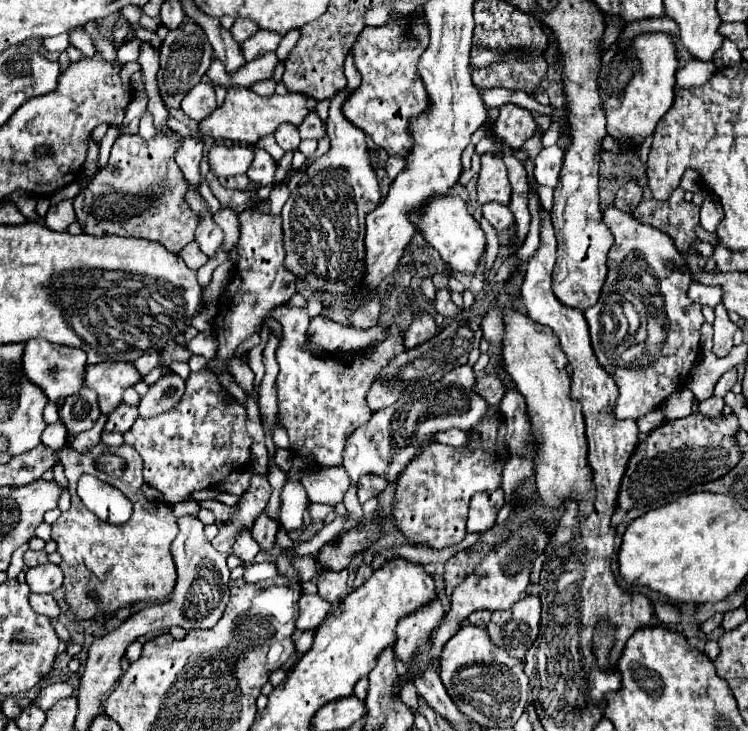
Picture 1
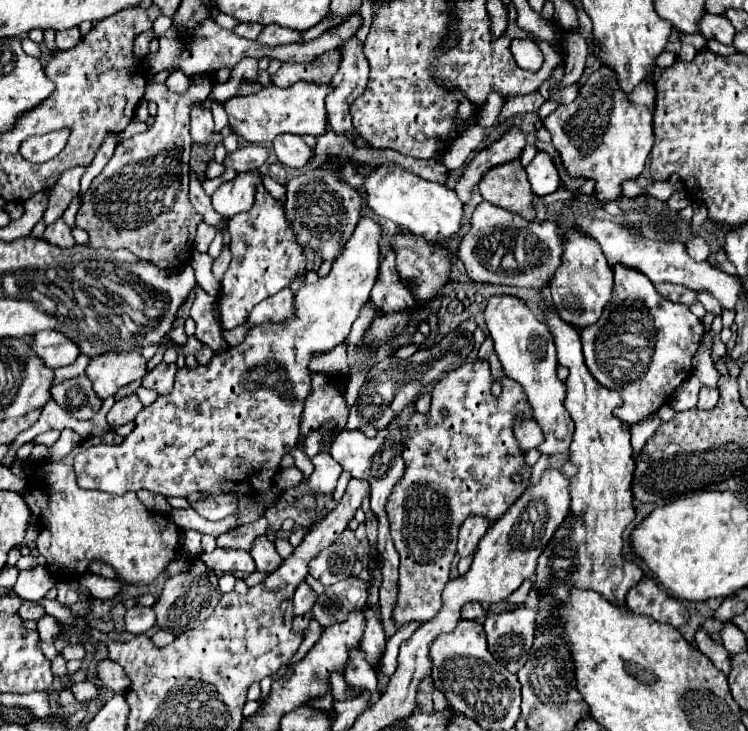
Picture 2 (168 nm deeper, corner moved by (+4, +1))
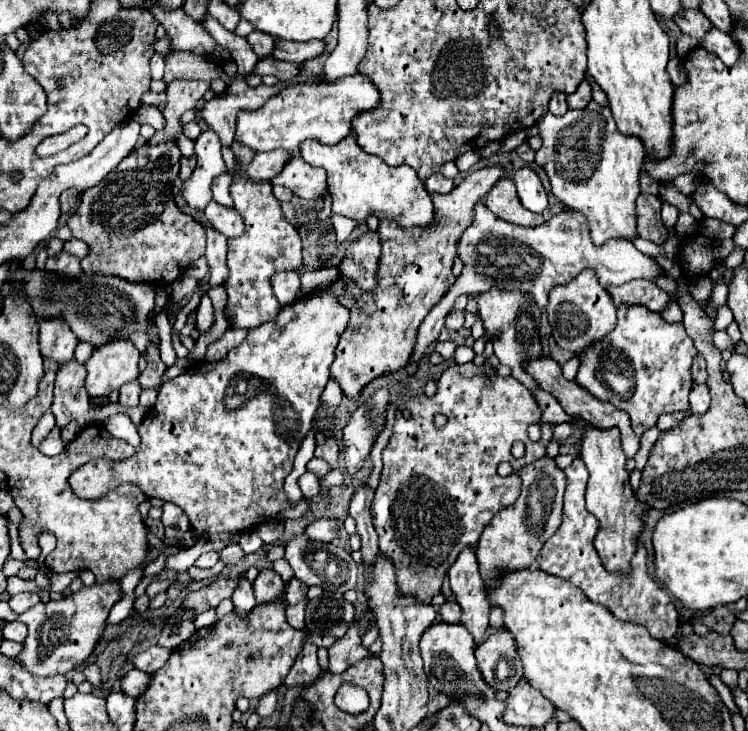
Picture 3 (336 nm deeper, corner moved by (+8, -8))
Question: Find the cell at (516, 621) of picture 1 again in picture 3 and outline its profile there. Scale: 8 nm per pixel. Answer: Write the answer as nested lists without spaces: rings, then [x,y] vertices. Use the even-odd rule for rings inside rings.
[[[502,629],[480,643],[476,647],[476,659],[484,679],[498,691],[514,689],[524,677],[516,639],[508,629]]]

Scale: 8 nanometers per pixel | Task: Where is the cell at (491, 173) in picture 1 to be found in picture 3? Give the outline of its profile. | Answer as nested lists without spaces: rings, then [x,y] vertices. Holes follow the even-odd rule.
[[[500,179],[490,193],[486,195],[484,205],[500,219],[516,223],[516,225],[524,225],[524,227],[538,227],[544,223],[542,215],[526,211],[526,207],[522,207],[518,195],[516,195],[516,185],[512,179]]]

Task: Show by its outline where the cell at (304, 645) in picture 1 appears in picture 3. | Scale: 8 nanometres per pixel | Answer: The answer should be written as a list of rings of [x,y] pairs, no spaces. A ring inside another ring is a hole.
[[[298,603],[298,607],[286,607],[286,619],[294,629],[304,627],[304,609],[306,609],[306,603]]]

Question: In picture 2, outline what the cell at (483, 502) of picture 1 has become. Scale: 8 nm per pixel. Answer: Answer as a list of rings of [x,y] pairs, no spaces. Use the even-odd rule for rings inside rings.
[[[470,516],[462,528],[460,528],[460,536],[458,536],[458,554],[464,558],[464,556],[472,556],[476,546],[478,546],[478,540],[484,536],[484,532],[488,530],[488,520],[482,518],[482,516]]]

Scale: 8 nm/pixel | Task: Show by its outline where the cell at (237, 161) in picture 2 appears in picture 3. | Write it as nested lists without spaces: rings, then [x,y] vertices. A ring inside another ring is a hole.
[[[270,151],[270,153],[256,153],[252,163],[246,167],[246,175],[254,181],[270,181],[290,159],[288,151]]]

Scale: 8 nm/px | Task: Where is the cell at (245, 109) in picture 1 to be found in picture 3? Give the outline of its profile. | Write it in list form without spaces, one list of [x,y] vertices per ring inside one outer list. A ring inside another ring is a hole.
[[[360,73],[354,77],[342,77],[336,83],[322,81],[314,85],[286,87],[268,99],[260,109],[238,111],[236,139],[256,153],[274,149],[298,153],[300,145],[308,139],[318,139],[320,143],[334,145],[350,133],[350,123],[358,113],[374,109],[378,105],[380,95],[376,91],[378,89]]]

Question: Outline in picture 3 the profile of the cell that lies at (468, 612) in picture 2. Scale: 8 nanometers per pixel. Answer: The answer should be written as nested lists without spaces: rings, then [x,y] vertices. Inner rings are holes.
[[[446,601],[442,607],[440,607],[440,619],[444,623],[460,623],[460,617],[462,617],[462,609],[458,603],[450,603]]]

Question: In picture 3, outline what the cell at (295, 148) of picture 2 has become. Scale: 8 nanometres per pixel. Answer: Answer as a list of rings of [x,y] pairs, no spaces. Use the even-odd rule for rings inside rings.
[[[294,155],[272,179],[272,185],[284,185],[304,199],[316,199],[326,191],[326,171],[322,171],[322,167],[312,167],[300,155]]]

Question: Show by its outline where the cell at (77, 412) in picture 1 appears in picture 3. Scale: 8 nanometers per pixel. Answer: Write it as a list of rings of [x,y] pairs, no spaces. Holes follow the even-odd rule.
[[[74,359],[74,363],[58,369],[58,373],[56,373],[56,385],[54,385],[54,403],[52,403],[52,413],[56,417],[56,425],[58,427],[64,427],[64,425],[68,425],[72,421],[76,421],[80,427],[100,425],[100,423],[104,423],[106,417],[117,413],[128,414],[132,422],[138,426],[142,422],[142,419],[146,417],[148,410],[144,409],[141,405],[132,408],[124,407],[120,403],[94,405],[92,399],[90,399],[90,395],[88,395],[88,391],[86,391],[86,387],[84,387],[84,375],[86,375],[86,369],[76,359]]]

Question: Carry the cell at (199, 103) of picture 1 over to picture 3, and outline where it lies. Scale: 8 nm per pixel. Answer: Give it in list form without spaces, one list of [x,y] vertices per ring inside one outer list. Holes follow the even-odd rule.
[[[214,131],[208,133],[200,133],[200,137],[196,139],[196,169],[192,173],[192,177],[188,181],[184,181],[182,185],[182,195],[186,199],[186,203],[194,209],[204,209],[206,203],[212,201],[212,191],[210,185],[214,181],[214,177],[226,173],[226,165],[222,161],[222,153],[220,153],[220,139]]]

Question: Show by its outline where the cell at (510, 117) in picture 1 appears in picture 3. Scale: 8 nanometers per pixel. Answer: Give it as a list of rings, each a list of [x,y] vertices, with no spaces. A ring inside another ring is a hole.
[[[492,165],[468,173],[450,193],[432,193],[438,215],[434,231],[402,231],[396,223],[380,221],[382,259],[378,269],[378,291],[366,295],[366,291],[360,291],[358,285],[350,283],[346,299],[342,299],[342,303],[350,307],[350,323],[338,343],[330,373],[340,383],[346,397],[354,399],[374,377],[398,371],[410,361],[420,323],[456,279],[452,275],[456,243],[462,231],[472,223],[474,205],[490,191],[490,187],[494,187],[494,183],[498,183],[500,177],[502,165]]]

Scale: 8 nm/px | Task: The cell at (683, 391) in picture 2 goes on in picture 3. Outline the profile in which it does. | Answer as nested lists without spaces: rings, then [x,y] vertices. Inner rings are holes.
[[[688,411],[662,413],[662,415],[658,417],[658,423],[656,423],[656,427],[658,427],[660,431],[668,431],[668,429],[674,429],[674,427],[678,427],[678,425],[680,425],[680,421],[682,421],[686,415],[688,415]]]

